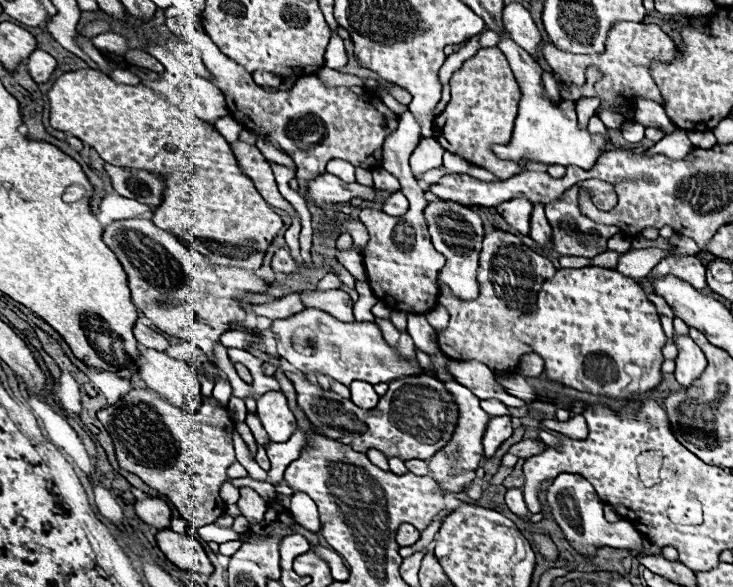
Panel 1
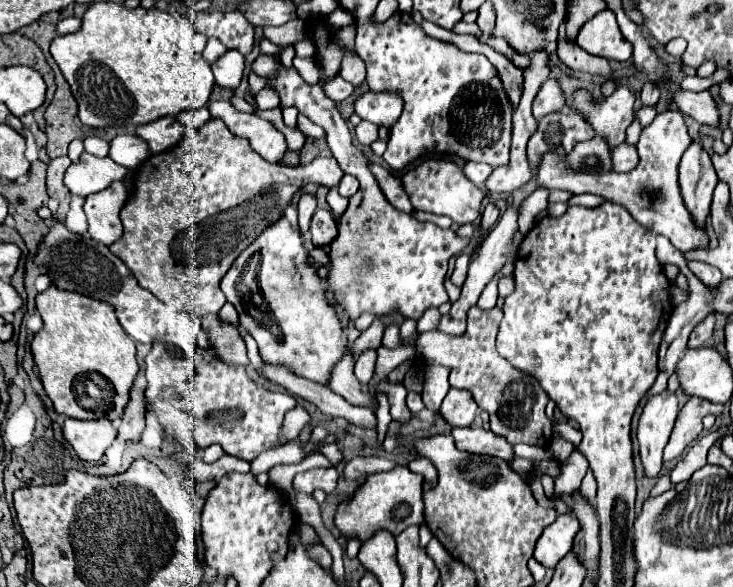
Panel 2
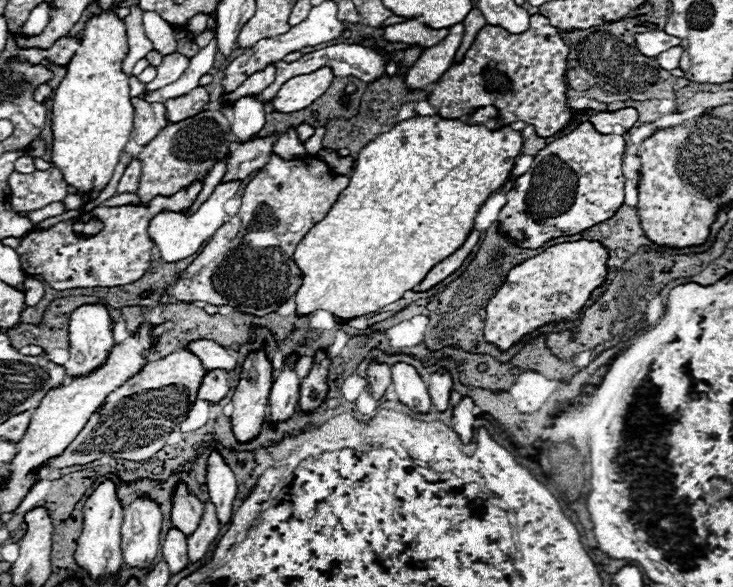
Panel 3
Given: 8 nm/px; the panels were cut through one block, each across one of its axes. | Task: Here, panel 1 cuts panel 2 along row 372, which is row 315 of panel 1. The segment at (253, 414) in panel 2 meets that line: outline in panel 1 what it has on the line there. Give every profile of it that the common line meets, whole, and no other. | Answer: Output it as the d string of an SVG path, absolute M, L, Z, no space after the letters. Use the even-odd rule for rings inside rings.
M118 220L104 228L104 242L116 252L128 274L132 302L162 332L188 340L202 348L214 364L214 346L232 324L246 318L242 300L246 294L266 294L270 282L244 268L214 266L202 254L180 244L172 234L156 228L152 220Z

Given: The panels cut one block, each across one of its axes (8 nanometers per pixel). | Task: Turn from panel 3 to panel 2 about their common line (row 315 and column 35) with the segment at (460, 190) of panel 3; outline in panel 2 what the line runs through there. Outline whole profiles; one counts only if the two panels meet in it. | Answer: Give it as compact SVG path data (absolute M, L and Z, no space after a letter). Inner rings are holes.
M48 288L36 296L36 310L44 326L34 334L30 352L36 372L58 414L76 420L118 420L130 400L130 388L138 374L136 348L122 332L110 304L88 296Z

